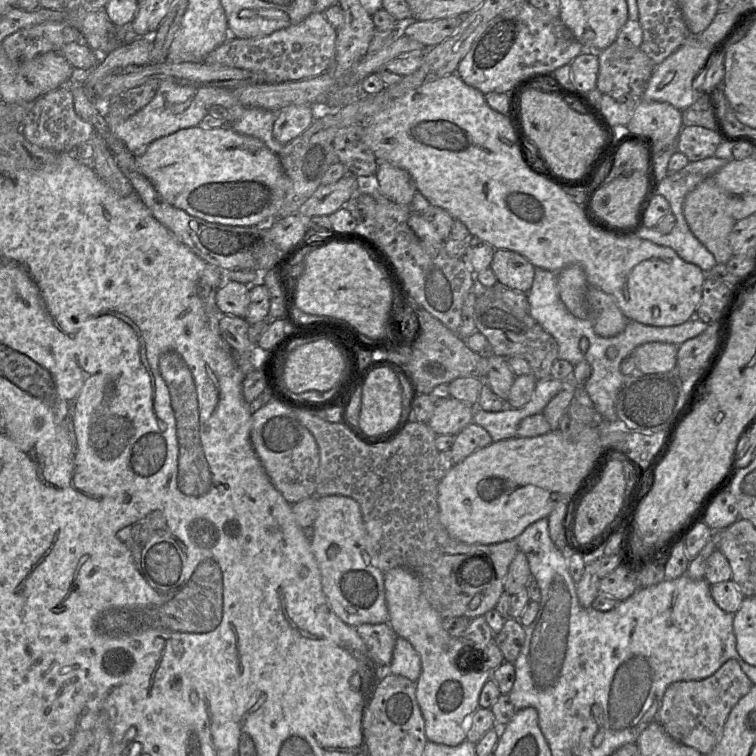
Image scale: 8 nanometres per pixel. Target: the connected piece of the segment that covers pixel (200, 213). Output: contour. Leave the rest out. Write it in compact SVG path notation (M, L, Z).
M195 126L179 130L173 134L151 142L141 154L134 157L134 160L135 170L145 176L152 183L155 190L167 203L175 208L185 211L191 216L198 217L207 222L242 227L265 226L270 222L279 221L275 220L275 215L283 204L288 189L288 180L285 177L278 155L271 152L259 139L239 134L232 130L229 126L213 129L202 129Z

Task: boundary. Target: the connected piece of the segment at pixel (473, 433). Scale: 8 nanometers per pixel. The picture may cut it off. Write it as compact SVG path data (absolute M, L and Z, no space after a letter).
M471 422L455 436L450 450L453 465L462 462L473 452L492 442L490 434L483 427Z

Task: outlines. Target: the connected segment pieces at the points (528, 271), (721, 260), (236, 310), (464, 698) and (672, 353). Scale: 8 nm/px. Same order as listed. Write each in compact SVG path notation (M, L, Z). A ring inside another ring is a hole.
M496 249L490 268L498 283L509 289L526 293L532 287L536 267L517 252Z
M710 176L704 178L684 200L684 217L691 232L713 254L719 264L727 264L733 256L729 236L737 221L729 215L729 196Z
M225 281L215 295L216 306L223 315L246 318L249 305L249 289L242 283Z
M402 567L385 572L384 589L389 625L397 637L410 642L421 659L421 674L415 687L416 699L425 721L426 738L433 743L457 746L466 740L470 719L479 708L480 692L494 669L477 671L483 665L481 659L478 664L475 663L479 654L470 650L460 637L453 637L443 629L442 617L424 596L413 573Z
M650 342L634 349L631 356L637 373L660 374L675 371L678 346L663 342Z

